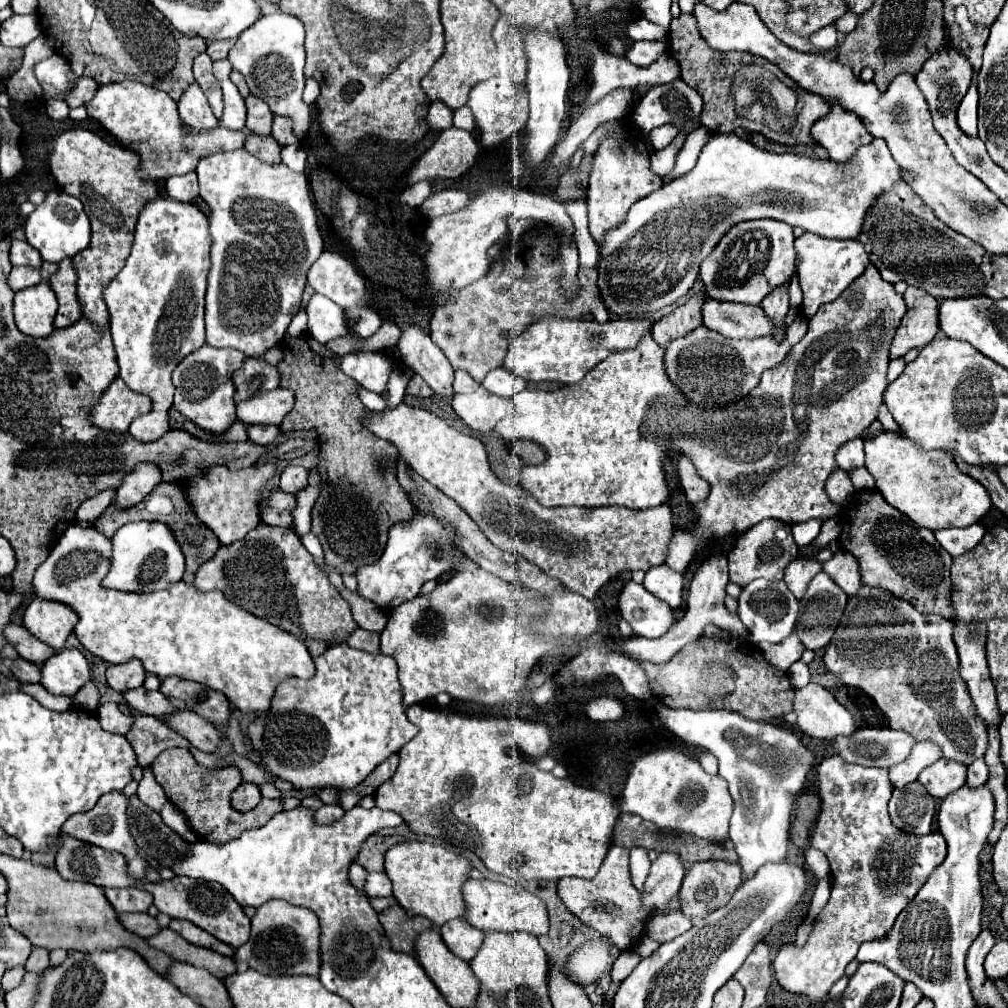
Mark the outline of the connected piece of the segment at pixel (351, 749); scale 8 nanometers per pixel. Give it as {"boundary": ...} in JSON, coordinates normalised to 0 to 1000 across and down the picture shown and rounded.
{"boundary":[[[334,638],[330,642],[324,642],[324,646],[320,650],[316,650],[313,654],[313,662],[314,662],[314,668],[307,674],[307,676],[301,676],[301,674],[295,674],[295,672],[289,672],[289,674],[283,674],[275,686],[273,686],[273,691],[271,691],[271,699],[273,699],[273,709],[271,705],[263,705],[259,707],[249,719],[247,719],[247,731],[249,731],[249,737],[251,737],[251,743],[259,749],[261,753],[261,761],[273,769],[273,771],[279,771],[287,777],[293,779],[293,783],[320,783],[320,781],[328,781],[328,783],[350,783],[354,781],[358,775],[362,775],[366,771],[366,767],[378,759],[386,749],[394,747],[408,731],[414,729],[414,721],[404,713],[402,709],[402,701],[400,701],[400,686],[398,686],[398,678],[394,674],[394,658],[392,654],[380,650],[380,648],[364,648],[364,646],[356,646],[356,644],[350,644],[346,642],[344,638]]]}

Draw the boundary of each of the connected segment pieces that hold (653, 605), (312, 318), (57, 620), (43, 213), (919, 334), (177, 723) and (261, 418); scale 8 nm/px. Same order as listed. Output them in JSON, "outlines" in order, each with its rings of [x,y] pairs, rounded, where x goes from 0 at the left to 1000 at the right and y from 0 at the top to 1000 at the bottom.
{"outlines":[[[[622,578],[614,590],[614,608],[628,622],[628,628],[634,632],[656,632],[672,616],[668,604],[662,602],[656,594],[642,588],[634,578]]],[[[311,293],[303,305],[303,311],[307,314],[307,330],[316,340],[324,340],[336,332],[346,330],[342,309],[338,309],[338,305],[320,293]]],[[[33,594],[23,610],[25,624],[57,646],[63,644],[76,616],[78,612],[74,606],[63,602],[63,598],[51,598],[49,594]]],[[[51,189],[43,203],[39,203],[25,221],[25,233],[29,243],[33,243],[43,259],[59,261],[64,255],[74,255],[78,249],[88,245],[90,239],[90,221],[82,209],[82,201],[76,195],[66,193],[64,189]]],[[[900,285],[898,301],[902,305],[900,313],[896,314],[890,332],[884,340],[884,356],[896,354],[904,346],[914,346],[926,338],[932,328],[930,309],[932,301],[928,295],[920,293],[920,289],[912,285]]],[[[178,705],[174,709],[170,709],[168,713],[162,713],[172,725],[176,725],[178,729],[182,729],[189,741],[201,745],[201,747],[211,747],[217,743],[219,739],[219,727],[215,725],[213,719],[209,719],[205,713],[193,709],[191,705]]],[[[275,384],[235,402],[235,416],[243,422],[279,422],[291,406],[293,392],[287,386]]]]}

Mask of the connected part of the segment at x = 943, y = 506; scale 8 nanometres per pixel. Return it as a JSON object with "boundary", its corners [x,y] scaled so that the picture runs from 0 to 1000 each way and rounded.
{"boundary":[[[878,428],[868,436],[858,436],[858,463],[870,477],[870,487],[884,503],[890,503],[912,523],[924,527],[961,523],[985,503],[979,485],[953,469],[941,449],[916,447],[894,430]]]}

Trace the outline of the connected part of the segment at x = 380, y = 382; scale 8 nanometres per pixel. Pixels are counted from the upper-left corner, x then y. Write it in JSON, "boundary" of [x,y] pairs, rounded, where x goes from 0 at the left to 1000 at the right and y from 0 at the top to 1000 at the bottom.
{"boundary":[[[346,350],[338,354],[338,368],[352,376],[356,382],[370,390],[380,390],[384,386],[384,376],[390,366],[390,358],[384,350]]]}

